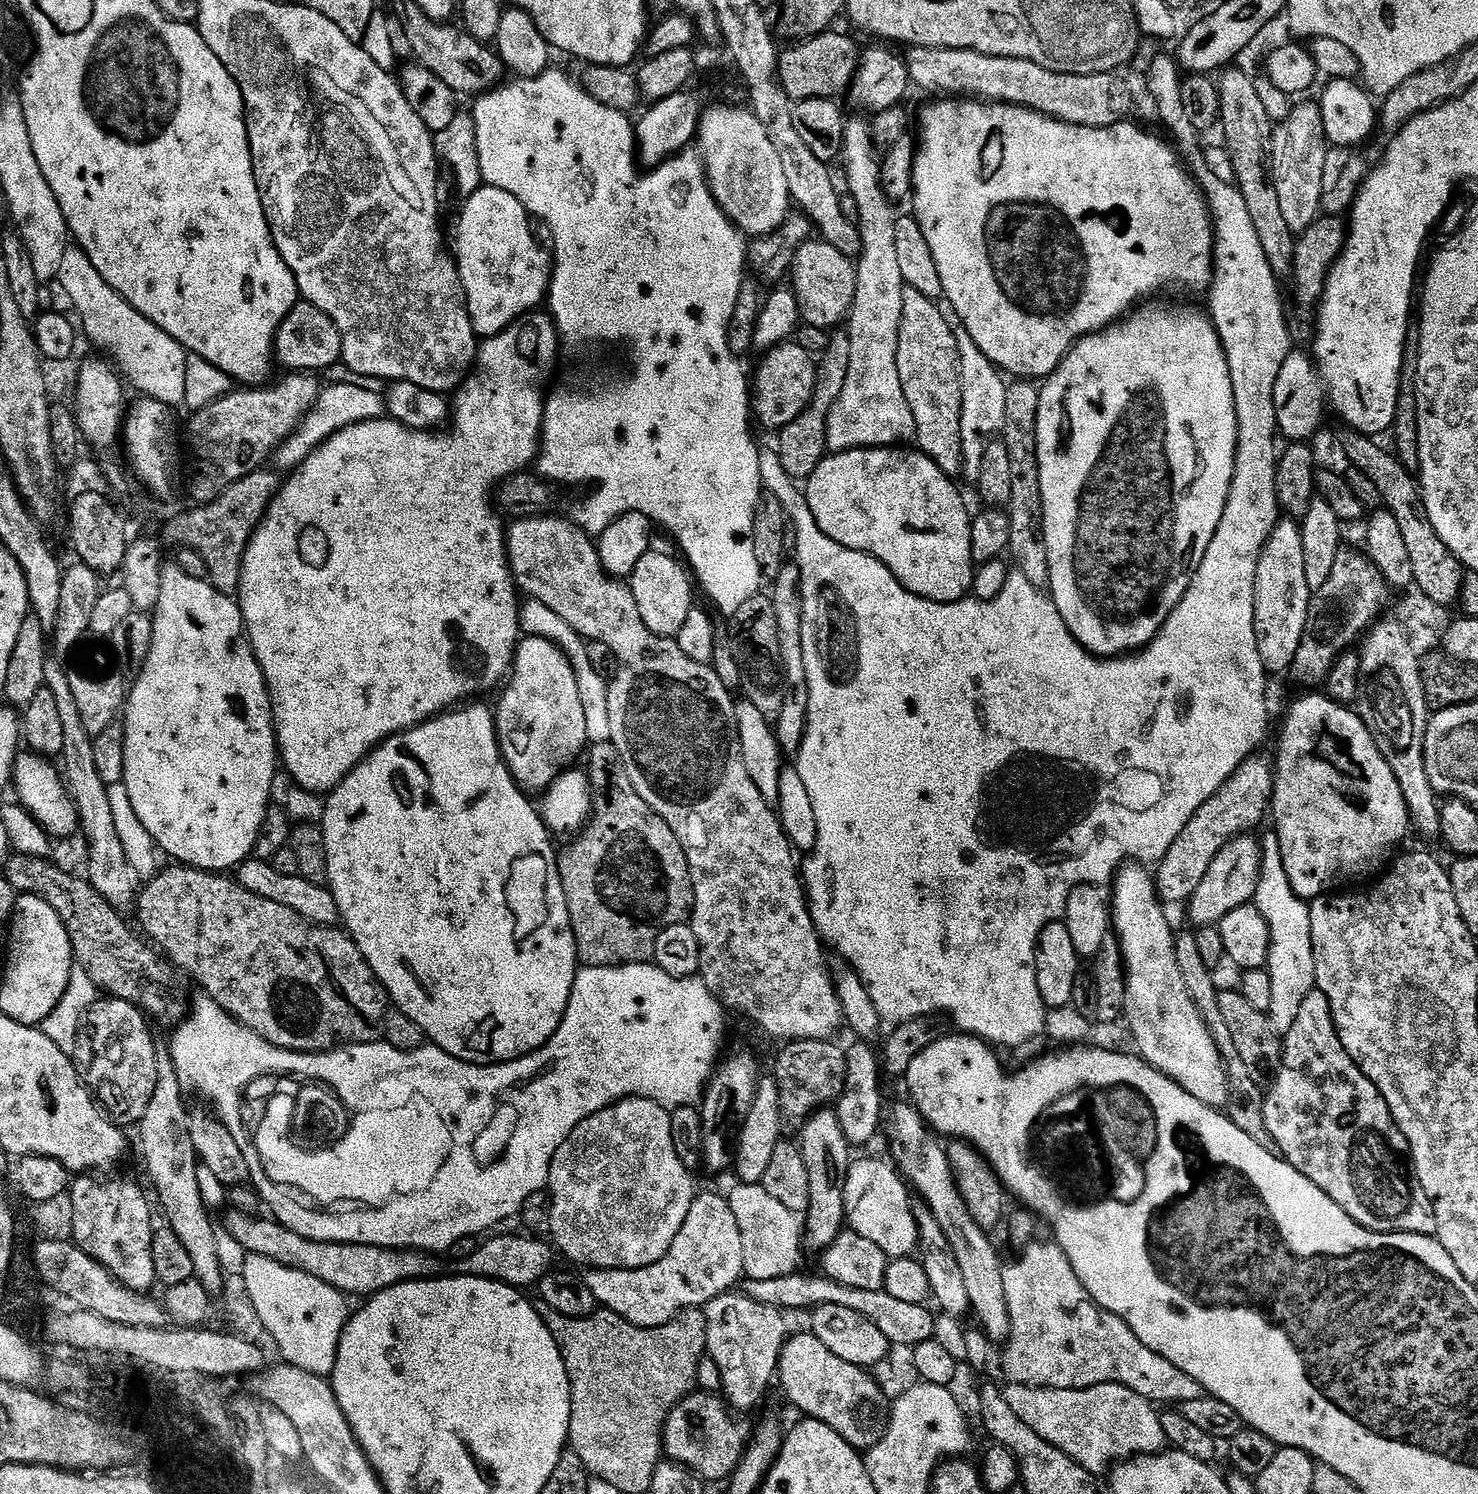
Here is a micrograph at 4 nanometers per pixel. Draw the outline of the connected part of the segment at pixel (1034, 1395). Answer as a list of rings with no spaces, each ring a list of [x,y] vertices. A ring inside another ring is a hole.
[[[1009,1383],[1003,1389],[1002,1395],[1006,1400],[1006,1406],[1038,1434],[1038,1438],[1046,1438],[1050,1446],[1062,1450],[1078,1466],[1087,1470],[1093,1478],[1107,1473],[1117,1462],[1123,1462],[1128,1458],[1124,1455],[1124,1389],[1121,1384],[1099,1384],[1089,1388],[1035,1388],[1025,1384]]]

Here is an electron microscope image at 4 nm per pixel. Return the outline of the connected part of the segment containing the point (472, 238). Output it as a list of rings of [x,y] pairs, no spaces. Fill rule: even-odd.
[[[481,186],[463,203],[460,225],[456,228],[454,259],[456,267],[460,269],[460,281],[468,303],[470,322],[477,337],[497,336],[515,320],[537,311],[545,303],[550,283],[550,256],[545,249],[544,252],[540,249],[540,244],[532,233],[533,221],[530,219],[530,213],[524,209],[522,202],[518,202],[518,198],[514,198],[514,194],[501,188]]]

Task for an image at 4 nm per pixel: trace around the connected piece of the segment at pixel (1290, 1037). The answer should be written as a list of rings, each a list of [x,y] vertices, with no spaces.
[[[1319,990],[1308,992],[1302,1006],[1298,1006],[1298,1016],[1294,1018],[1290,1030],[1282,1038],[1283,1052],[1280,1056],[1280,1065],[1276,1068],[1274,1079],[1271,1081],[1271,1084],[1273,1083],[1272,1089],[1269,1090],[1268,1088],[1264,1092],[1262,1114],[1265,1115],[1266,1130],[1269,1131],[1269,1136],[1273,1139],[1275,1151],[1283,1156],[1290,1166],[1294,1166],[1294,1170],[1298,1170],[1306,1179],[1312,1180],[1314,1186],[1318,1186],[1318,1190],[1325,1192],[1335,1204],[1342,1206],[1342,1210],[1346,1210],[1346,1214],[1350,1214],[1350,1218],[1362,1227],[1375,1232],[1401,1232],[1402,1234],[1435,1236],[1438,1230],[1438,1218],[1434,1218],[1434,1206],[1430,1206],[1430,1198],[1426,1198],[1426,1190],[1422,1190],[1422,1182],[1418,1182],[1418,1174],[1412,1164],[1410,1146],[1406,1142],[1402,1130],[1394,1122],[1394,1118],[1390,1114],[1382,1094],[1374,1086],[1374,1082],[1370,1082],[1370,1078],[1366,1078],[1362,1069],[1357,1064],[1352,1063],[1350,1054],[1337,1046],[1339,1043],[1336,1023],[1332,1020],[1330,1002],[1326,998],[1326,994],[1322,994]]]

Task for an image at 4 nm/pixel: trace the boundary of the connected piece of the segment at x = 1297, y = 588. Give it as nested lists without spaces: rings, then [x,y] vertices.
[[[1297,519],[1278,520],[1258,562],[1254,626],[1258,654],[1269,673],[1287,673],[1291,669],[1298,646],[1302,642],[1302,630],[1306,630],[1306,618],[1313,590],[1307,585],[1301,530],[1301,523]]]

